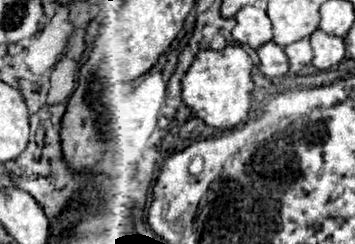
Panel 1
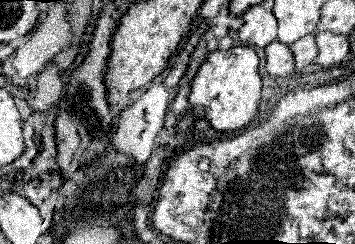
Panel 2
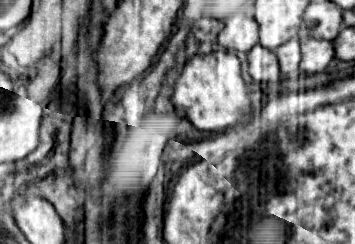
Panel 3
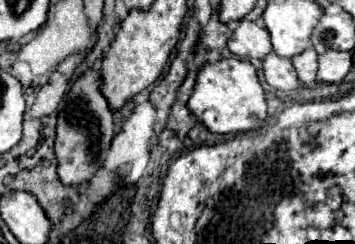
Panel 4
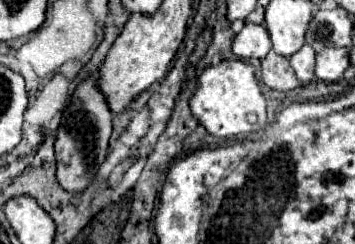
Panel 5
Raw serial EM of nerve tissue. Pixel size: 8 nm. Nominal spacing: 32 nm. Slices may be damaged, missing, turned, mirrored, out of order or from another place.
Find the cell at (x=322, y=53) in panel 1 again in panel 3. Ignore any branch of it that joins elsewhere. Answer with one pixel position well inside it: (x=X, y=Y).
(x=316, y=55)

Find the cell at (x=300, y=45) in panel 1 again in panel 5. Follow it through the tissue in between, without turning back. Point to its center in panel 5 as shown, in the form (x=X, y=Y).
(x=303, y=63)

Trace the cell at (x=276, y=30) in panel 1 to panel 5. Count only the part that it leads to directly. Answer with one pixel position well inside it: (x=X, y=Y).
(x=287, y=18)

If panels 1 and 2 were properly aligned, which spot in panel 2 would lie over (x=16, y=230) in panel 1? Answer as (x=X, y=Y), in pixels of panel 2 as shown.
(x=11, y=230)

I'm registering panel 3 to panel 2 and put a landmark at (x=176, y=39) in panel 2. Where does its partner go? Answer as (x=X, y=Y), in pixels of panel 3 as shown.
(x=158, y=39)

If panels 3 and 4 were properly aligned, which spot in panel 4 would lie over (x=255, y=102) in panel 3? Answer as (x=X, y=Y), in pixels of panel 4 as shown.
(x=271, y=108)

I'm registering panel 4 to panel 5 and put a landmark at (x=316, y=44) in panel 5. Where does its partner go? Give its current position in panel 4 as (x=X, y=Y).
(x=319, y=48)

